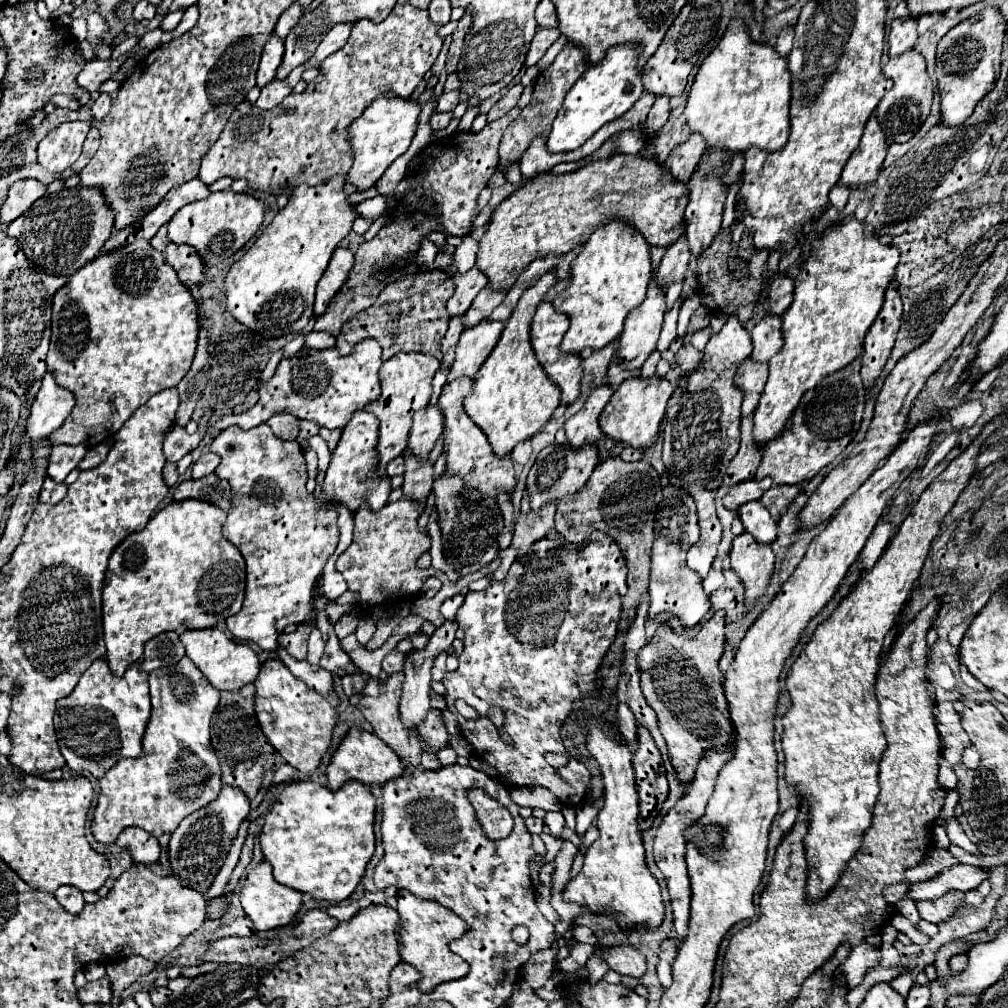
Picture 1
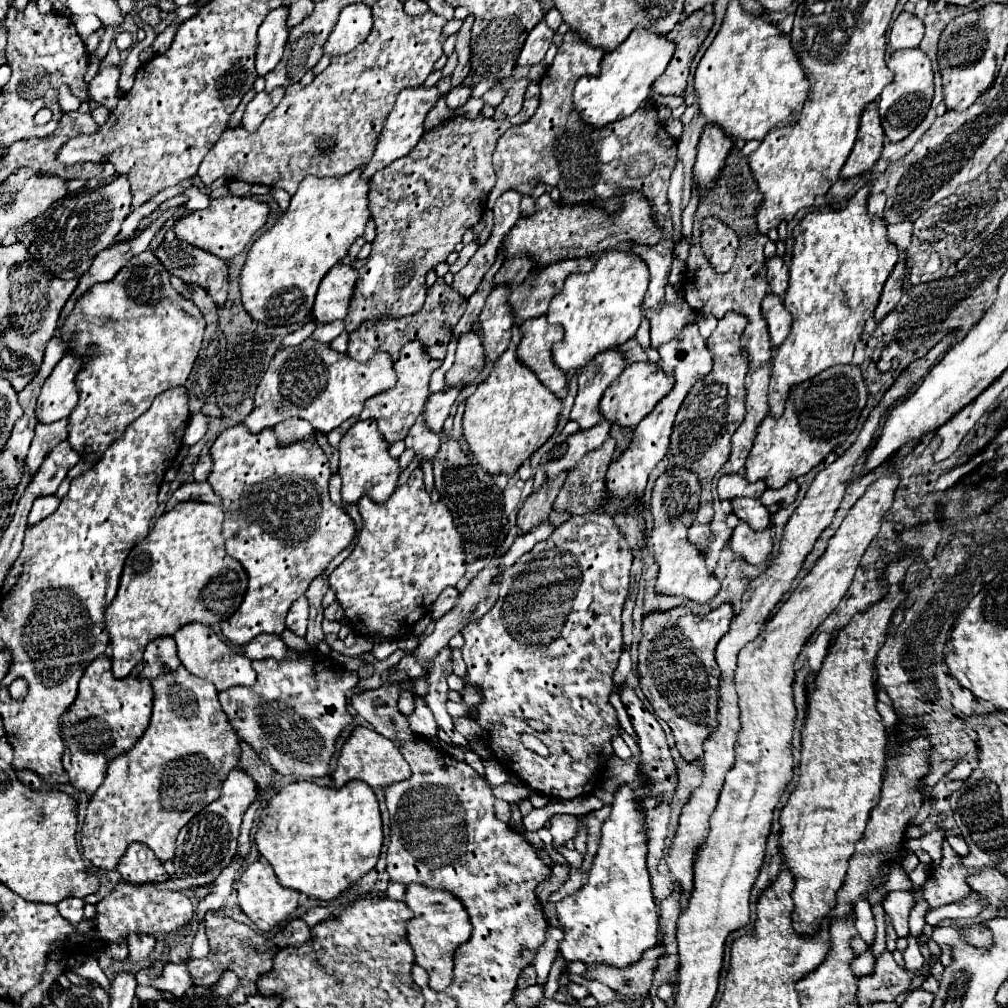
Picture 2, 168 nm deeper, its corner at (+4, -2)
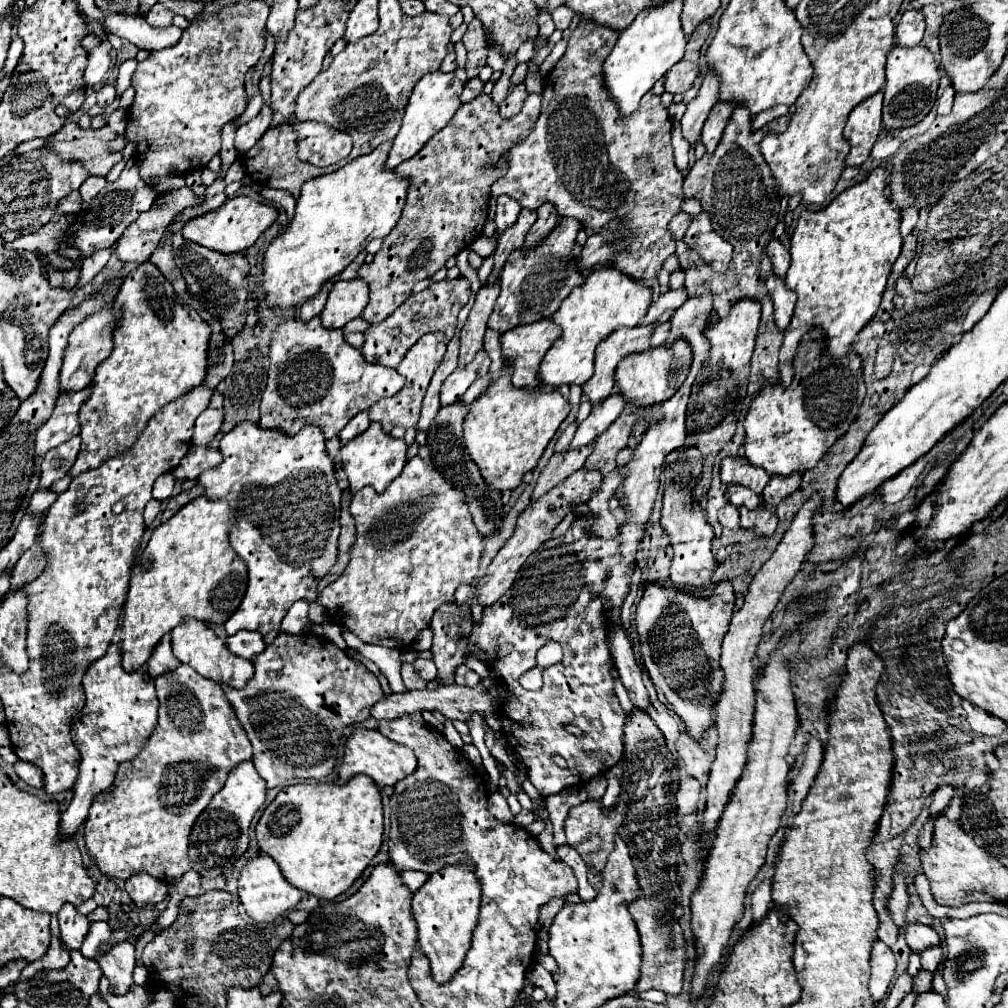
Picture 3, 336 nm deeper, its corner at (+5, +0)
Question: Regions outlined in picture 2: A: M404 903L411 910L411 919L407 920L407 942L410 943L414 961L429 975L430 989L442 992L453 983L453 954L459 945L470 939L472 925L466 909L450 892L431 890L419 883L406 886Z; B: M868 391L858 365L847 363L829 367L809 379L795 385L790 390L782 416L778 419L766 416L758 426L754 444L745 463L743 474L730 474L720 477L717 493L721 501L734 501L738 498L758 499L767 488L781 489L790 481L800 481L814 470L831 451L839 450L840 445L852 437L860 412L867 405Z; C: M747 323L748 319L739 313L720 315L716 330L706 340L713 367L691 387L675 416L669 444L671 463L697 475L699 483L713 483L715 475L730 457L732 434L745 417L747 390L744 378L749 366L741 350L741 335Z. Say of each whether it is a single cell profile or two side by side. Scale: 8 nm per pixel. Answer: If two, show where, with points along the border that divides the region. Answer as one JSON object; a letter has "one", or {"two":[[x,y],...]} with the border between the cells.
{"A":"one","B":{"two":[[742,474],[751,482],[761,479],[767,487]]},"C":"one"}

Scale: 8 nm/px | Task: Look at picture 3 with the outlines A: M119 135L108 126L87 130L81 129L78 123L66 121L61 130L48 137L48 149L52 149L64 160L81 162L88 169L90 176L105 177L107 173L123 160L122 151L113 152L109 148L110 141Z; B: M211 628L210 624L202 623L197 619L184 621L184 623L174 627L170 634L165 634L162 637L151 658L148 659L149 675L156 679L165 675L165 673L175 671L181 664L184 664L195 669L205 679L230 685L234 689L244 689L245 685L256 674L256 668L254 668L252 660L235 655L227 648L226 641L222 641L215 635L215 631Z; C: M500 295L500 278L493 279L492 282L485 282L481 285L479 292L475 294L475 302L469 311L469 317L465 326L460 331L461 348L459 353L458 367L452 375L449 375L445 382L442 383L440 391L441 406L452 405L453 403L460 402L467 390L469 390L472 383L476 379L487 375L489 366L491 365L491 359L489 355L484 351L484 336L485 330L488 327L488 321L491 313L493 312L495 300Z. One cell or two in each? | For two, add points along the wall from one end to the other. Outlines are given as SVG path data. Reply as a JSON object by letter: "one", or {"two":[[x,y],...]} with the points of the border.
{"A":"one","B":{"two":[[171,634],[172,654],[182,663]]},"C":{"two":[[482,348],[470,361],[458,366]]}}

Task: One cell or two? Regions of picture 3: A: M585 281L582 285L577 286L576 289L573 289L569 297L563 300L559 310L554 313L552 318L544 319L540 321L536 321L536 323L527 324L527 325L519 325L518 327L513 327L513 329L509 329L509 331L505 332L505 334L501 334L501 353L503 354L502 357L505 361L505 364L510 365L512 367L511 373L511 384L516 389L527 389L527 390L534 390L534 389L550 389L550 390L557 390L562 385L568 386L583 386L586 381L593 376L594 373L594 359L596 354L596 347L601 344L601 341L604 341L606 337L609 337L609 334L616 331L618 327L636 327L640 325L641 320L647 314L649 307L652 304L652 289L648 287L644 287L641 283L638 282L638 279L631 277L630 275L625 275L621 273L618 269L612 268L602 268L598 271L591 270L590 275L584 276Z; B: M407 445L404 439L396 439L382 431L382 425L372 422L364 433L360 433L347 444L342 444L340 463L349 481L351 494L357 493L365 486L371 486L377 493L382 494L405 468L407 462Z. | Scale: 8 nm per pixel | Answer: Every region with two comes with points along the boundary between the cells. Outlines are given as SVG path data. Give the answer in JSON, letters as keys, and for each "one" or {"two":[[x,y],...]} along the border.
{"A":{"two":[[552,318],[559,327],[559,335],[544,353],[538,364],[536,376],[540,386]]},"B":"one"}

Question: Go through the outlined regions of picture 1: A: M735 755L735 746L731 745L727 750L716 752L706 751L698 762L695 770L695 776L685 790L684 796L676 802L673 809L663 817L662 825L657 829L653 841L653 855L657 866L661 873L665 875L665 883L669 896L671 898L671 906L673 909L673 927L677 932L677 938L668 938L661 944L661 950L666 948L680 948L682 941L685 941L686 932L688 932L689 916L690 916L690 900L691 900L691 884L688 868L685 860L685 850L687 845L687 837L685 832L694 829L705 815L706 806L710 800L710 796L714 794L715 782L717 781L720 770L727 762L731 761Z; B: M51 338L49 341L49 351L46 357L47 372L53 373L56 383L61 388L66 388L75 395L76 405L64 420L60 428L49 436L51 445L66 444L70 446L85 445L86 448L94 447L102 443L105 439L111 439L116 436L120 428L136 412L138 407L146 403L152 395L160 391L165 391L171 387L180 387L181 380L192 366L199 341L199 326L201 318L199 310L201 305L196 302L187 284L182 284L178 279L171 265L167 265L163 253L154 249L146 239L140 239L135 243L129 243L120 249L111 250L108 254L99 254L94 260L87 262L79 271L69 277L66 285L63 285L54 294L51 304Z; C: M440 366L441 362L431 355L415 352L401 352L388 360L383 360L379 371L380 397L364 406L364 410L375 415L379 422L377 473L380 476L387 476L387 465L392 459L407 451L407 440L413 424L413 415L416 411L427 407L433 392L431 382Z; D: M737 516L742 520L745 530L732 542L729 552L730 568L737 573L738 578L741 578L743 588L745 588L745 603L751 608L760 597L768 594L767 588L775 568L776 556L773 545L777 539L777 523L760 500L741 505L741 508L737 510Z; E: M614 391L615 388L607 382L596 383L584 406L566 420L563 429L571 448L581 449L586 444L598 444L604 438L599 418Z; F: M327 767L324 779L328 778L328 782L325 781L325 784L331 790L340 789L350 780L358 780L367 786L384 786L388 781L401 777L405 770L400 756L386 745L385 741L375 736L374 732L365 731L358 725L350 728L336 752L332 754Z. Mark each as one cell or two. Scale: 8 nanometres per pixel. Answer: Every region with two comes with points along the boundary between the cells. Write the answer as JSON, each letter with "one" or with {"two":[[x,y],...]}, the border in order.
{"A":"one","B":"one","C":"one","D":{"two":[[745,530],[759,543],[772,545]]},"E":"one","F":"one"}

